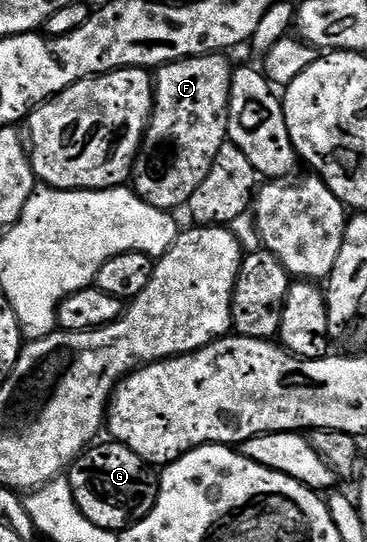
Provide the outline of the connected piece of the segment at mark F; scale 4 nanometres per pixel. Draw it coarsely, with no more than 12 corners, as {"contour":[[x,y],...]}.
{"contour":[[224,53],[162,65],[130,178],[169,211],[228,141]]}

